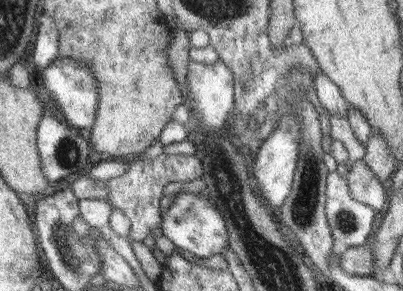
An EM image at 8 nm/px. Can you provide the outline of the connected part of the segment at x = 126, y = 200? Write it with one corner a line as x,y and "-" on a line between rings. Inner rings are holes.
162,153
159,156
143,160
136,157
129,169
120,177
103,181
104,186
109,190
105,201
111,207
120,209
131,221
129,237
135,241
144,241
151,236
151,231
157,228
162,222
159,201
163,196
163,189
171,182
191,182
203,175
205,165
199,161
199,155
185,154
167,155

